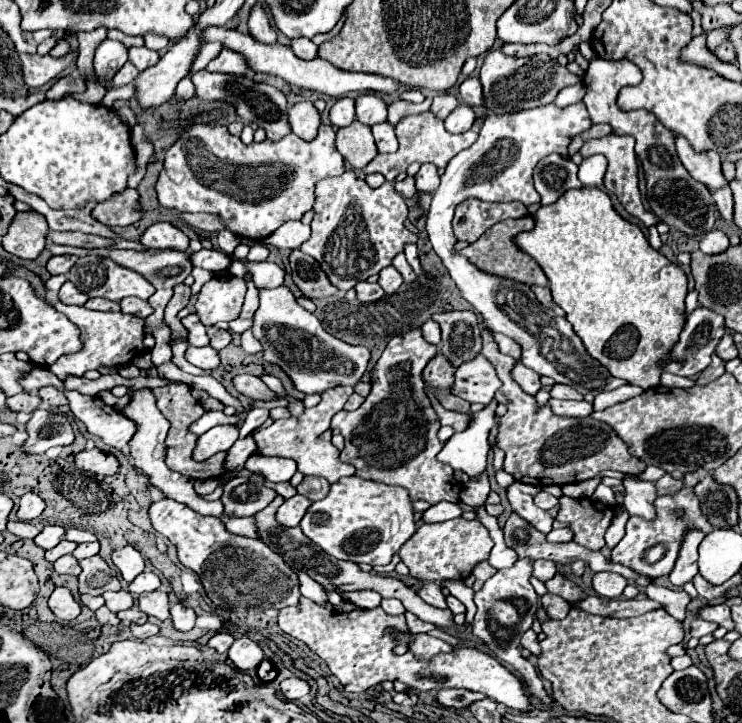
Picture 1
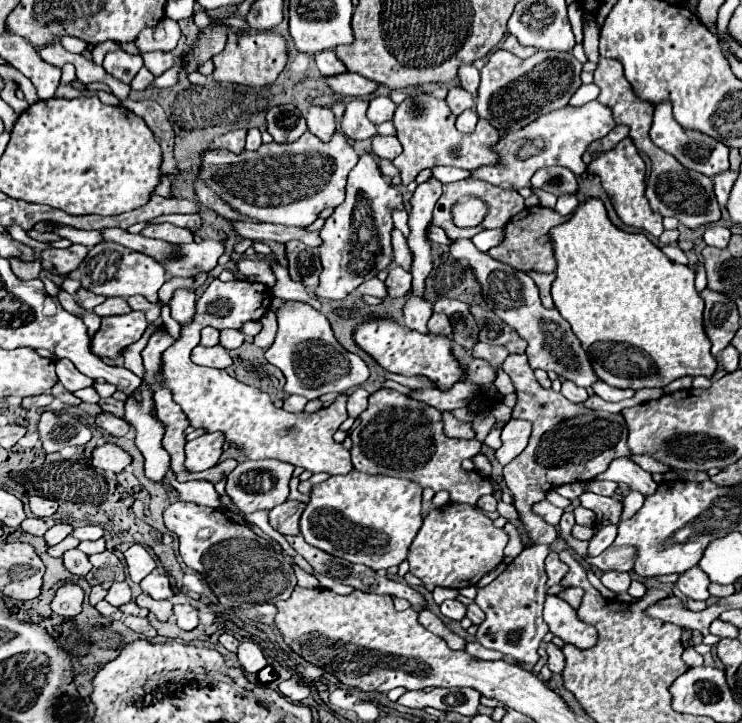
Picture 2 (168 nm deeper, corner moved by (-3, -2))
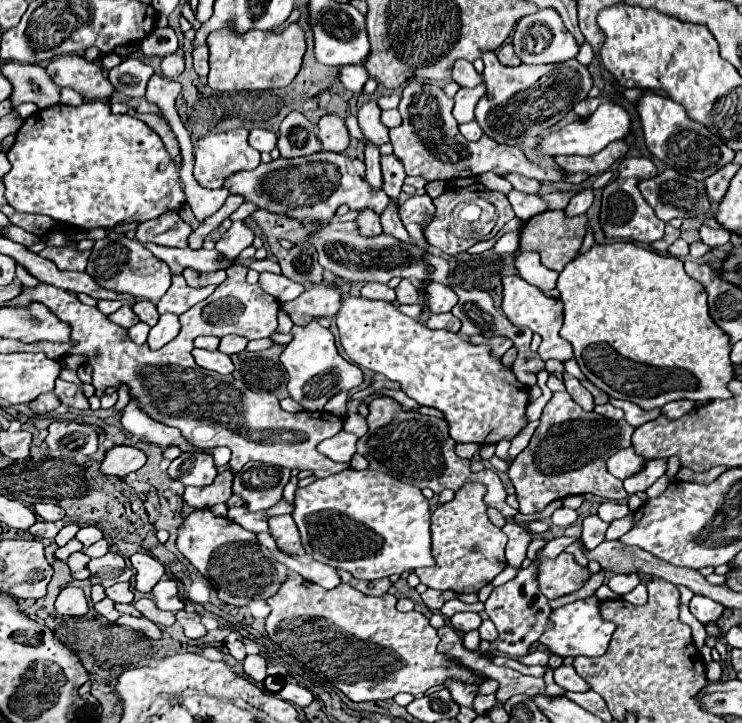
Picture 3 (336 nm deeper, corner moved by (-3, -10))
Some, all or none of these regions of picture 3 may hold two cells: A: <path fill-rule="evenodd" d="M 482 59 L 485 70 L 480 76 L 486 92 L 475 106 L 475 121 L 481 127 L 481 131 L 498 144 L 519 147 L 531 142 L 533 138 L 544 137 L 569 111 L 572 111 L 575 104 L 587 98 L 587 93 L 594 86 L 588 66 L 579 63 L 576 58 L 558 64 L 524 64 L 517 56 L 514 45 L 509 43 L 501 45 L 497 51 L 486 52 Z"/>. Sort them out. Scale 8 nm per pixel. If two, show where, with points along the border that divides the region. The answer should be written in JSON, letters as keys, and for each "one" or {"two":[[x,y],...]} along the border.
{"A":{"two":[[496,51],[496,57],[505,65],[515,66],[522,63]]}}

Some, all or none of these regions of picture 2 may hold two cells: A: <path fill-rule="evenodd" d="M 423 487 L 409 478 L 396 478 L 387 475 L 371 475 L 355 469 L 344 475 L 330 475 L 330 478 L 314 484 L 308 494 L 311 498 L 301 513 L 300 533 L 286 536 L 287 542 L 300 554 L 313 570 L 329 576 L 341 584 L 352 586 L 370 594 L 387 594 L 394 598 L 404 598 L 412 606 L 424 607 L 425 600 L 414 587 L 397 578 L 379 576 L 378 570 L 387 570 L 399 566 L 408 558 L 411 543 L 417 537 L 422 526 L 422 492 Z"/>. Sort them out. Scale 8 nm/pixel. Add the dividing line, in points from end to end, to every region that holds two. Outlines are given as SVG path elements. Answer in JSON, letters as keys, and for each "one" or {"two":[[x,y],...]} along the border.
{"A":{"two":[[301,533],[314,547],[352,563],[364,564],[376,571]]}}

